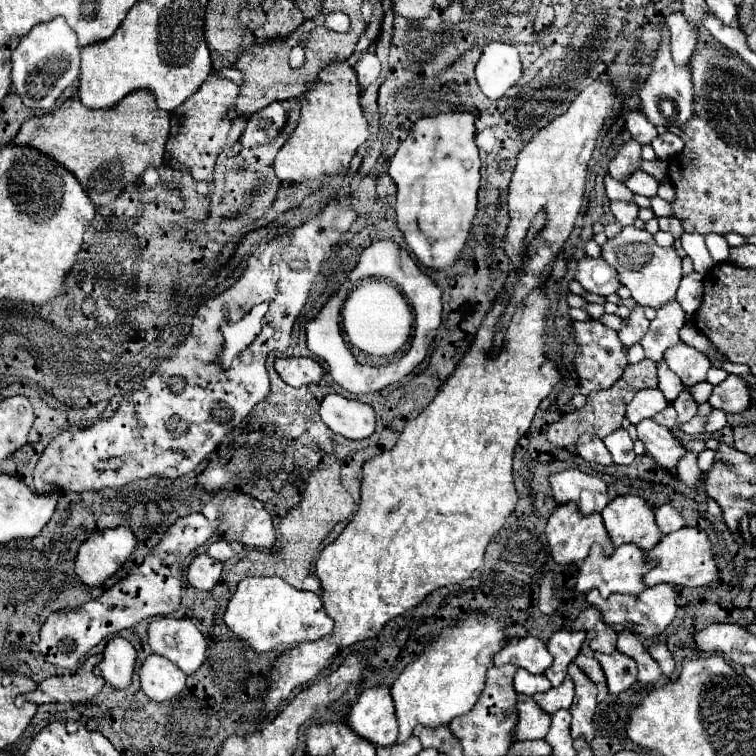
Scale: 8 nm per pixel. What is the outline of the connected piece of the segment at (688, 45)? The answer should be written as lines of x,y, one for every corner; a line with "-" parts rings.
672,13
666,17
666,25
672,33
672,57
678,65
688,65
692,49
698,41
698,27
690,23
684,13

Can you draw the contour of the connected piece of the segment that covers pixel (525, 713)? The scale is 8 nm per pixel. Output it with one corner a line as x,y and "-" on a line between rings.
518,695
518,725
514,739
544,739
550,729
550,715
544,713
532,697

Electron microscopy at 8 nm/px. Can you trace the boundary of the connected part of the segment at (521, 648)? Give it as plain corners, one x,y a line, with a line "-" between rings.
538,637
510,639
502,647
502,651
494,655
494,665
506,665
506,663
522,667
530,673
544,673
548,665
552,665
552,655

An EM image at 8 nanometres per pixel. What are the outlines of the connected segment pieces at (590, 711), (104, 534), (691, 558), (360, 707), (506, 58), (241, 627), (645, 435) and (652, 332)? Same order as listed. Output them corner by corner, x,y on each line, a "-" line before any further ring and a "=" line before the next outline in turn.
568,665
568,675
576,685
576,697
570,707
572,737
584,737
588,743
594,739
594,711
596,711
596,683
592,683
580,667
=
128,527
100,529
78,549
74,571
84,585
98,587
132,555
136,537
=
682,527
670,535
664,535
658,545
648,551
648,559
658,559
658,567
650,569
644,575
644,583
648,587
658,583
680,585
680,587
704,587
712,581
718,581
718,563
712,551
712,543
708,541
706,533
696,527
=
388,685
364,689
348,713
348,725
374,745
388,747
396,743
396,713
=
500,41
486,43
474,73
482,93
492,101
500,99
522,75
518,49
=
246,577
246,579
242,579
238,583
236,593
232,595
232,599
228,603
224,621
226,621
228,629
232,633
236,633
238,637
246,639
254,647
256,653
266,653
280,645
294,647
300,641
318,641
320,637
324,637
332,631
332,619
326,615
320,597
310,591
300,591
280,577
=
642,419
638,425
638,439
644,443
646,453
664,469
676,469
676,463
686,453
682,443
672,437
668,427
654,423
652,419
=
670,301
664,309
658,311
656,319
650,321
650,329
644,335
644,339
640,341
640,345
644,347
646,357
654,365
658,365
658,361
662,361
664,349
668,349
674,343
680,343
678,331
682,325
684,325
684,311
680,309
680,305
676,301

